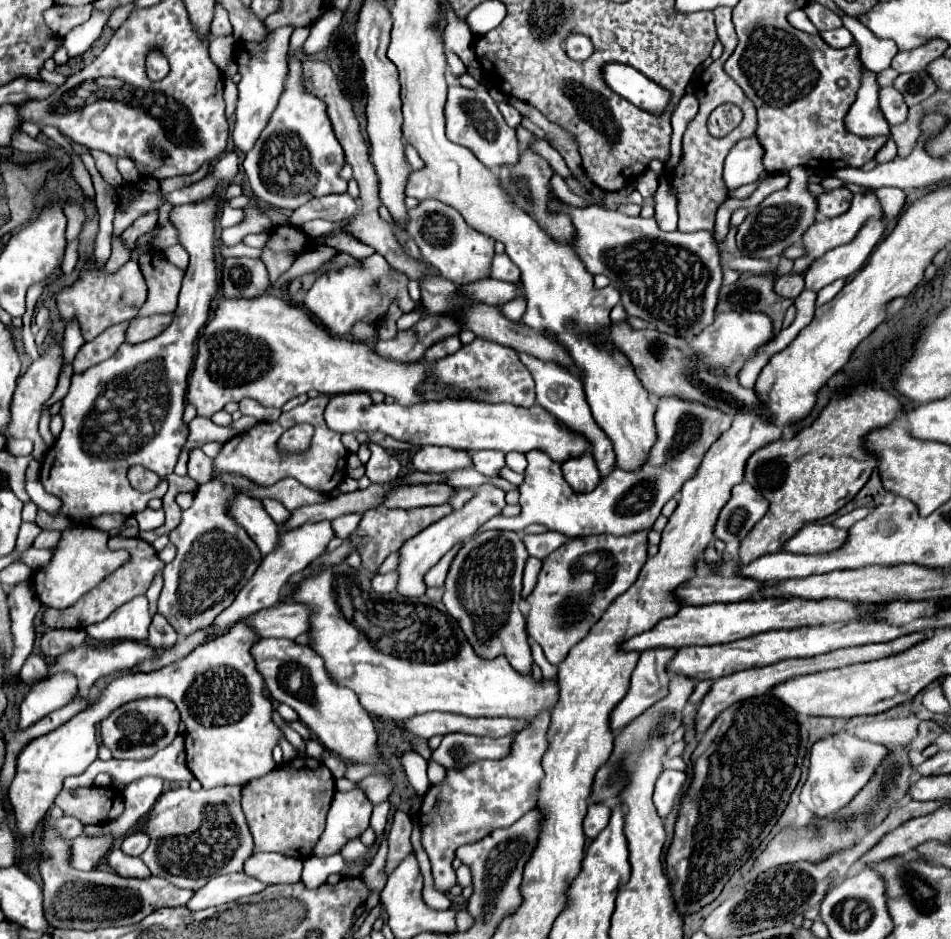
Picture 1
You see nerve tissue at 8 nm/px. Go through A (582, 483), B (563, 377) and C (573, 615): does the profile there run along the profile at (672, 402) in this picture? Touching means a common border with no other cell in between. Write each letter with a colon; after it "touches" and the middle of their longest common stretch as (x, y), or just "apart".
A: touches (571, 486)
B: touches (610, 471)
C: touches (610, 533)

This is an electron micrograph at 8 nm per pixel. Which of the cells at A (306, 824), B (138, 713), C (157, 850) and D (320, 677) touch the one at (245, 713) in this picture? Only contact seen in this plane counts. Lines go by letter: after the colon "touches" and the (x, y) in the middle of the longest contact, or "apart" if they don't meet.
A: touches (260, 777)
B: touches (147, 697)
C: touches (222, 785)
D: touches (260, 673)

